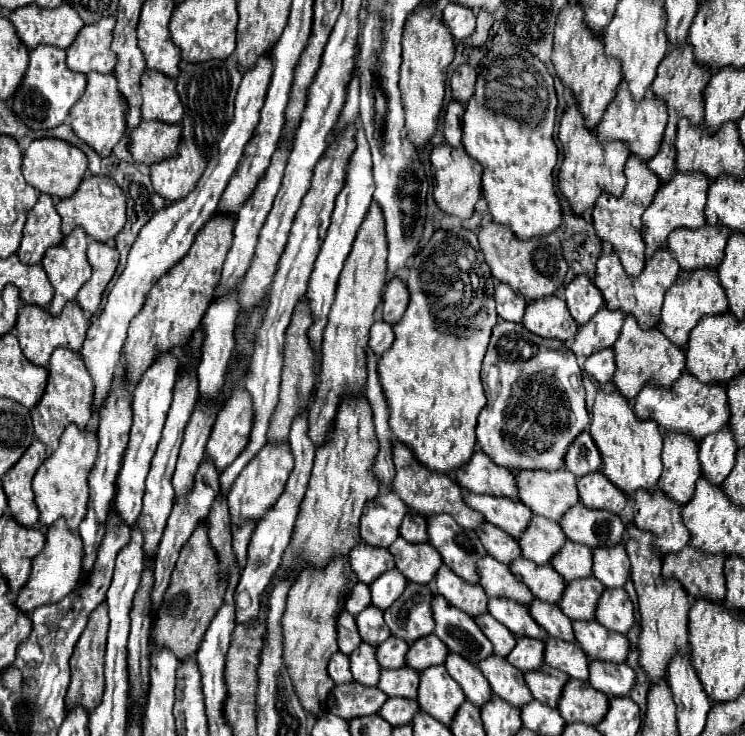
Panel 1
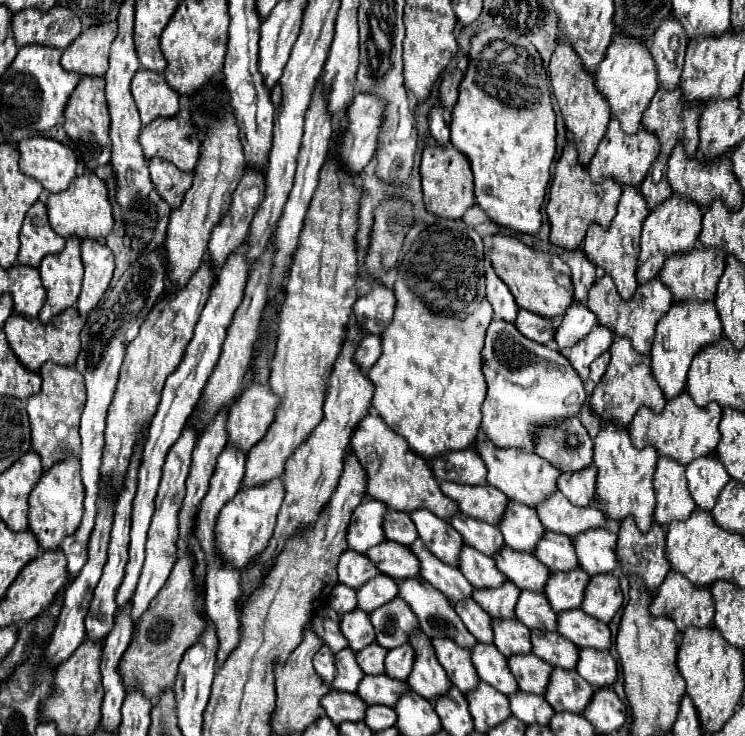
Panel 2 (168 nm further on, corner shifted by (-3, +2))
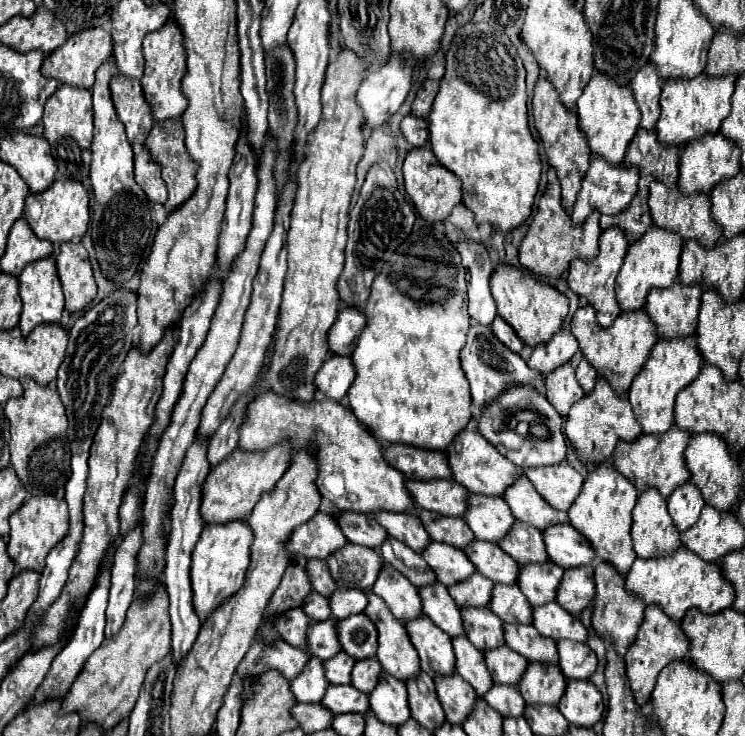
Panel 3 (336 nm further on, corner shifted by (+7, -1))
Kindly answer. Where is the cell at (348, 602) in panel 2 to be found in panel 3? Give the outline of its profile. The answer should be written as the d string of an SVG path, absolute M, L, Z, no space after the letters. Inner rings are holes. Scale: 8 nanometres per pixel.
M314 592L312 596L308 596L308 600L304 600L304 612L308 612L308 616L314 620L314 622L320 622L320 620L326 620L332 616L332 610L330 610L330 600L318 592Z

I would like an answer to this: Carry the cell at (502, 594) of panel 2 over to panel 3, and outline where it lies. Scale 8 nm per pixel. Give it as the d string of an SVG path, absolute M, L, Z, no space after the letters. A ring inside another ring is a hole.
M478 572L468 578L466 582L460 582L460 584L454 584L450 590L450 596L456 600L458 606L476 606L476 608L486 608L490 606L490 600L492 600L492 590L494 590L494 584L492 580L480 576Z

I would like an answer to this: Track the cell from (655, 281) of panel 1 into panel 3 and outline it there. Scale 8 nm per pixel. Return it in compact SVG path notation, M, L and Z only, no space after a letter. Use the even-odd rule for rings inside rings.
M586 304L576 310L570 322L572 334L578 338L580 350L584 352L584 358L590 360L590 364L598 370L600 376L604 376L616 392L626 392L634 380L634 376L644 366L652 346L658 340L656 324L650 320L648 312L644 308L632 310L632 312L620 312L620 316L614 320L610 328L602 328L596 322L596 310Z

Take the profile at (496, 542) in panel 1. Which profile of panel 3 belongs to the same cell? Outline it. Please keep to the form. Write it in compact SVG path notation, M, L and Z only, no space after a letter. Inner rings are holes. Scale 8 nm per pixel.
M422 510L420 520L434 542L446 542L460 550L474 542L474 532L468 528L464 518L448 518L430 510Z

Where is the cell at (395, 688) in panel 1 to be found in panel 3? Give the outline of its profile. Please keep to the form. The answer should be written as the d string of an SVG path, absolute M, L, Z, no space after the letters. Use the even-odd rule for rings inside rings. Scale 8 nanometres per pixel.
M334 684L328 688L328 694L324 694L326 708L330 708L334 714L346 714L346 712L360 712L366 714L370 708L370 696L352 684Z

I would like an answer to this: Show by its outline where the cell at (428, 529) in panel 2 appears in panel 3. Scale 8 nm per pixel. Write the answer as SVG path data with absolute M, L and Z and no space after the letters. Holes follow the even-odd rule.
M378 512L376 518L384 528L388 528L392 538L408 544L418 554L422 554L432 542L418 518L418 512Z

